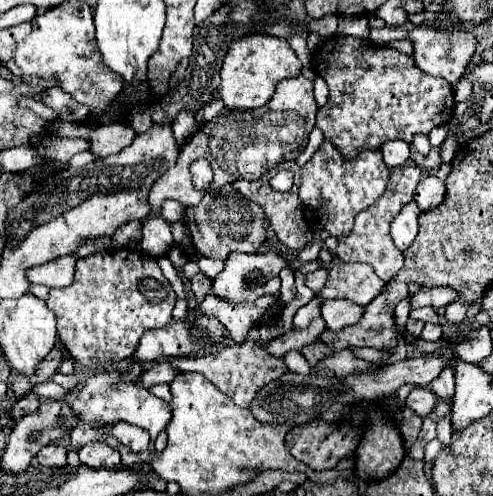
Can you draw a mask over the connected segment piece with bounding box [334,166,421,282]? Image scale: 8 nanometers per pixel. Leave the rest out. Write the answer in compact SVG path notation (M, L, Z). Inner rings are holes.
M403 166L391 169L390 180L386 187L386 192L378 198L378 202L374 206L370 206L368 210L360 212L356 216L352 234L348 236L340 236L338 240L338 248L336 248L336 258L340 258L342 262L366 262L370 266L374 266L376 274L382 280L392 280L404 266L404 256L400 254L400 250L394 246L392 238L390 238L390 222L394 220L394 216L412 200L416 185L420 182L420 170L416 167Z

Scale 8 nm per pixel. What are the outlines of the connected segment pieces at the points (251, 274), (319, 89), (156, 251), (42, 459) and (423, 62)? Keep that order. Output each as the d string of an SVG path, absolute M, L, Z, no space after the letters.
M232 252L224 262L224 270L212 280L212 292L214 292L214 296L218 296L230 304L246 304L246 302L254 302L266 294L278 294L278 290L280 290L278 274L284 266L286 266L284 258L274 252L266 252L266 254Z
M322 76L314 78L314 98L318 102L318 106L324 106L328 100L328 84Z
M162 216L160 218L146 218L142 222L142 240L140 246L146 250L152 258L166 256L166 252L172 248L172 224L168 224Z
M50 444L46 446L44 450L38 452L36 460L42 464L42 466L64 466L66 464L66 448L64 446L56 446L56 444Z
M416 26L408 32L408 40L412 42L414 46L414 54L412 54L412 60L416 64L416 68L420 68L422 72L430 74L430 76L440 76L444 80L448 80L450 84L456 84L472 54L474 54L474 48L476 48L476 38L468 32L460 32L460 30L434 30L430 26Z

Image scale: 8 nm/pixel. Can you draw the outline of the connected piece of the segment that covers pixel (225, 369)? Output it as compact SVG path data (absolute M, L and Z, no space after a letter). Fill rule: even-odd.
M280 320L270 322L270 324L260 324L254 326L250 330L250 336L246 338L244 344L230 344L224 350L216 352L216 354L204 354L204 356L188 356L188 358L170 358L170 362L180 368L180 370L188 370L188 372L200 372L204 374L218 390L222 390L236 406L248 408L248 402L252 402L252 398L256 396L256 390L260 390L260 386L268 384L270 380L276 380L280 372L286 372L288 368L282 364L282 358L272 358L266 348L256 346L254 342L262 340L264 346L270 338L282 336L280 330Z

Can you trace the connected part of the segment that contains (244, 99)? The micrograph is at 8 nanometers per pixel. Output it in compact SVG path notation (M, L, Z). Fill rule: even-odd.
M254 34L248 38L240 38L230 46L230 50L224 58L224 66L220 70L222 82L220 82L218 92L220 92L226 108L230 108L230 110L260 108L272 98L276 84L280 80L298 76L300 70L302 70L300 60L296 58L294 50L290 48L290 44L286 40Z

